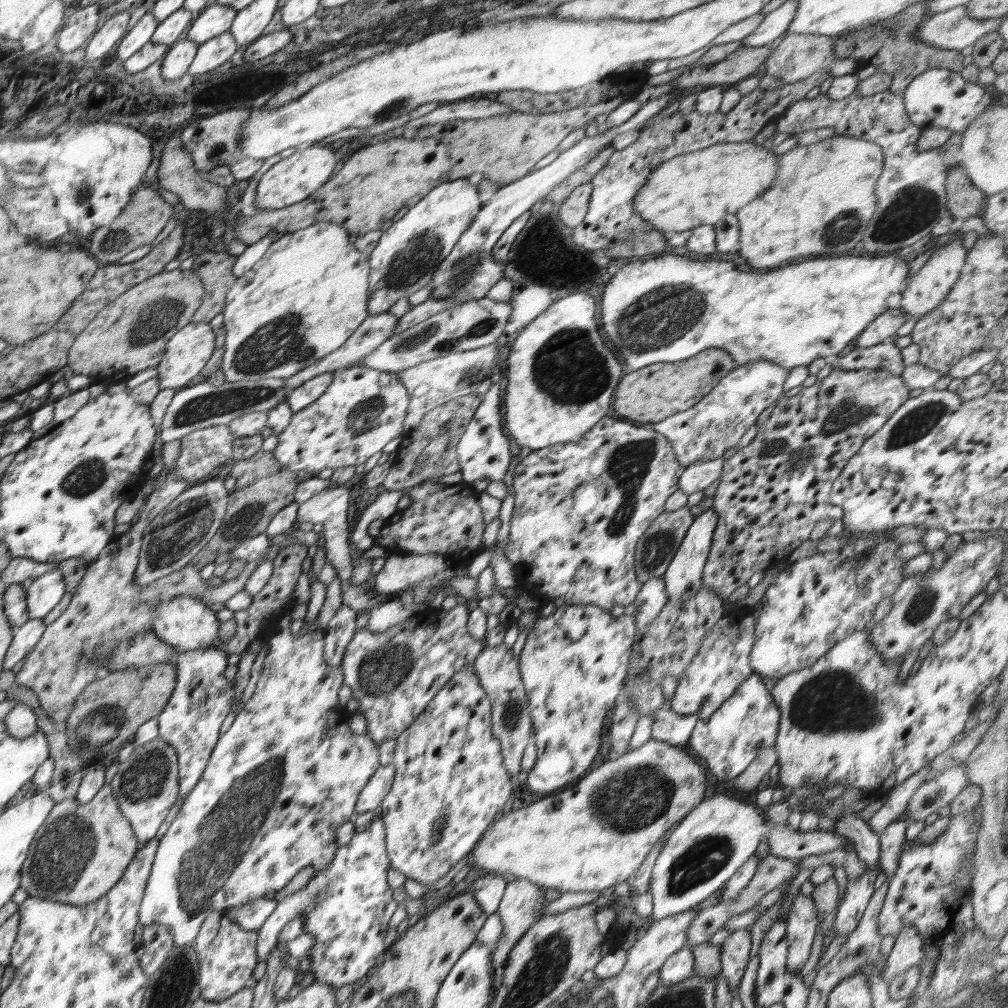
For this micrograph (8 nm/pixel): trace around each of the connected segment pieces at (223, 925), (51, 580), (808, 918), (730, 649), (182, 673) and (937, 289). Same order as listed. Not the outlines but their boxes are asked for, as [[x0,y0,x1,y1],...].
[[198,911,257,1002],[25,568,66,619],[787,895,819,972],[670,614,756,720],[155,648,235,798],[900,237,966,317]]

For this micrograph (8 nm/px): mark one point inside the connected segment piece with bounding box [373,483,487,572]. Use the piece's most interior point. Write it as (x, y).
(452, 526)

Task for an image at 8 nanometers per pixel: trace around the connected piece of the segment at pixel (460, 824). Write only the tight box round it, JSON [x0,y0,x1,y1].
[380,662,512,885]

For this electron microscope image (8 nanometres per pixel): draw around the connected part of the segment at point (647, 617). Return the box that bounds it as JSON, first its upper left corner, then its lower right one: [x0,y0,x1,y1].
[633,577,667,638]

